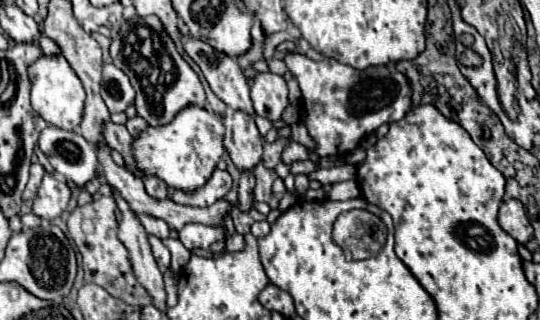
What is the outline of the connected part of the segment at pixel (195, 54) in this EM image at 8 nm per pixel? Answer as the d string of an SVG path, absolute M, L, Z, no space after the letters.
M180 31L180 41L190 59L202 69L214 95L220 97L228 107L250 111L250 115L254 115L254 109L250 107L250 89L238 61L184 31Z

